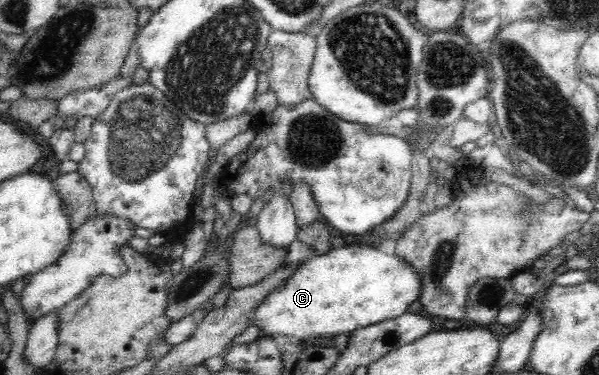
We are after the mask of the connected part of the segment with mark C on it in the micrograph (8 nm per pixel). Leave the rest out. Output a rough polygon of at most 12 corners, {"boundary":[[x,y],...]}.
{"boundary":[[370,246],[313,254],[250,313],[302,345],[406,313],[410,264]]}

